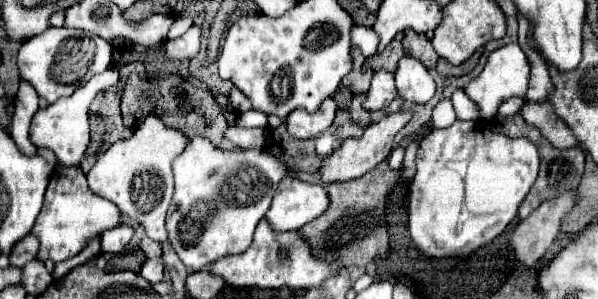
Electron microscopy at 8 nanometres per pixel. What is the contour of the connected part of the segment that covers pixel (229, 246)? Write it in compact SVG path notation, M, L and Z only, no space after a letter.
M204 136L192 138L184 148L184 152L174 160L172 168L174 168L176 186L174 186L174 198L170 210L166 214L166 230L168 230L168 240L172 242L178 258L184 262L184 266L190 272L202 270L222 256L244 252L252 242L256 224L260 222L260 218L264 218L264 214L270 208L278 182L292 172L282 160L272 156L264 146L246 148L246 150L242 148L228 150L214 146Z

